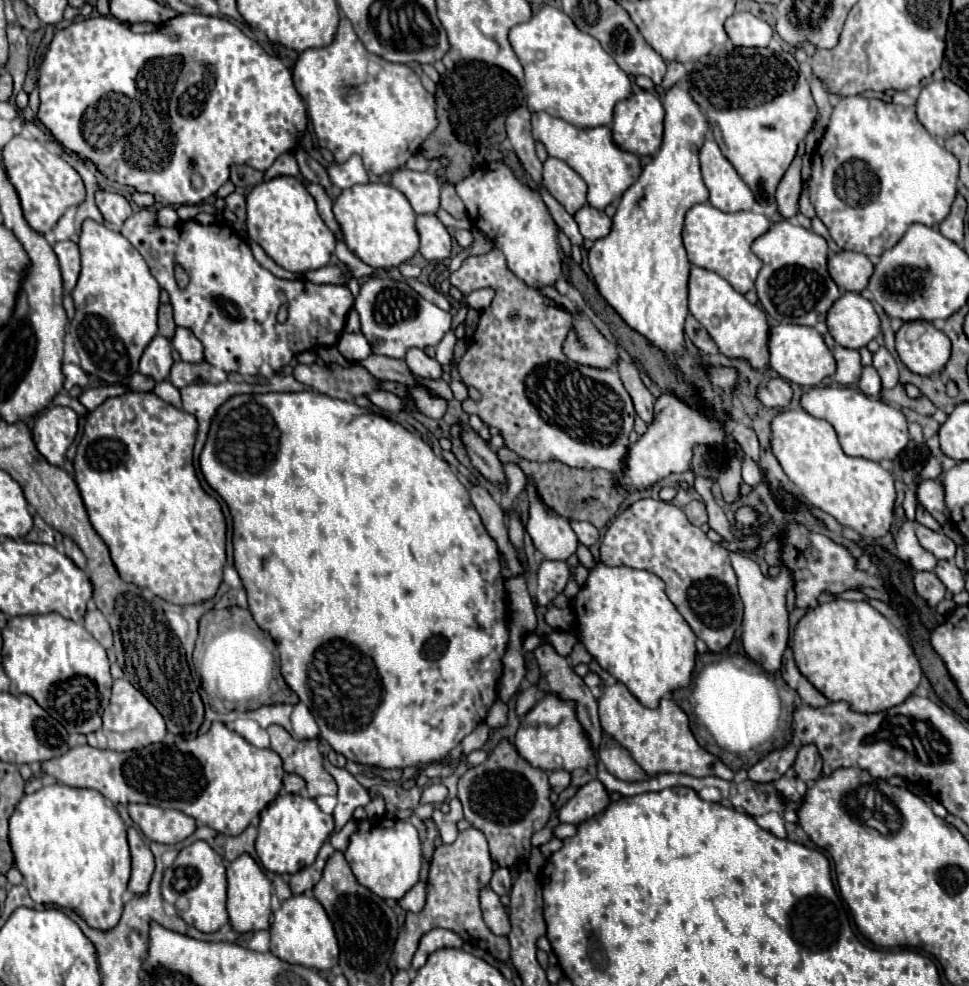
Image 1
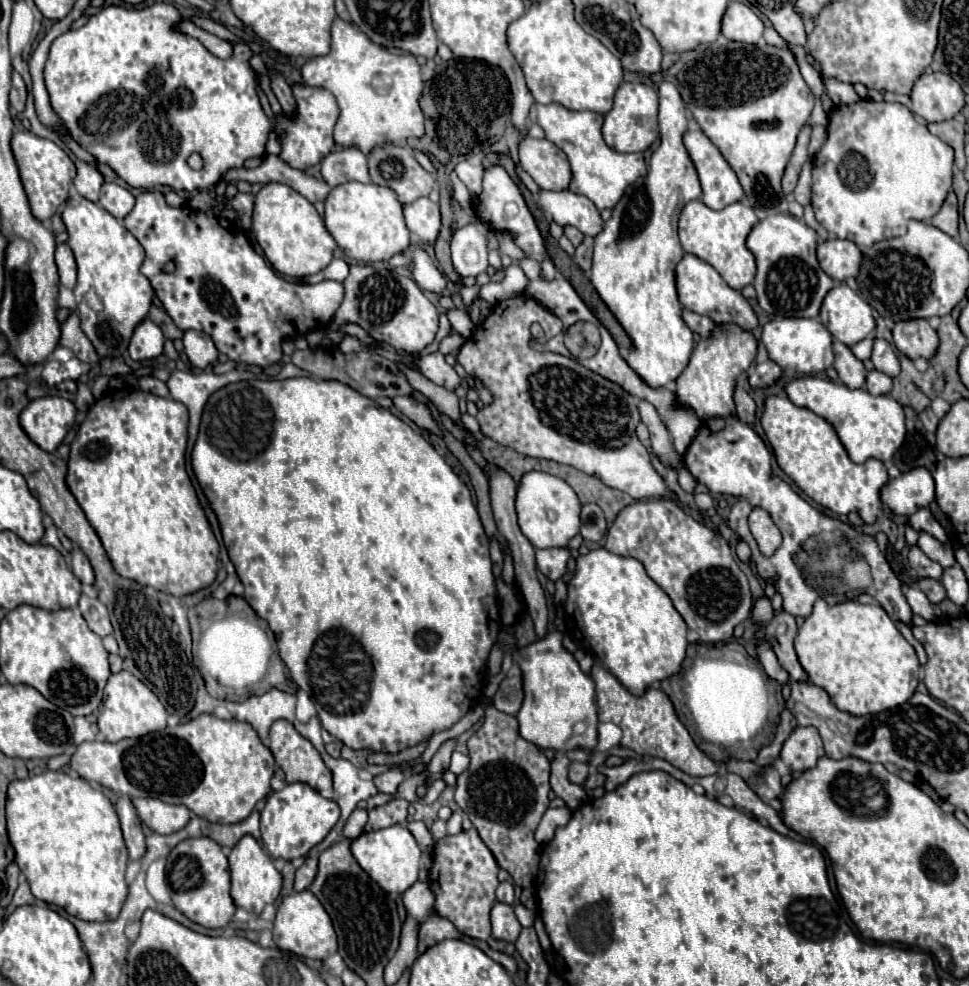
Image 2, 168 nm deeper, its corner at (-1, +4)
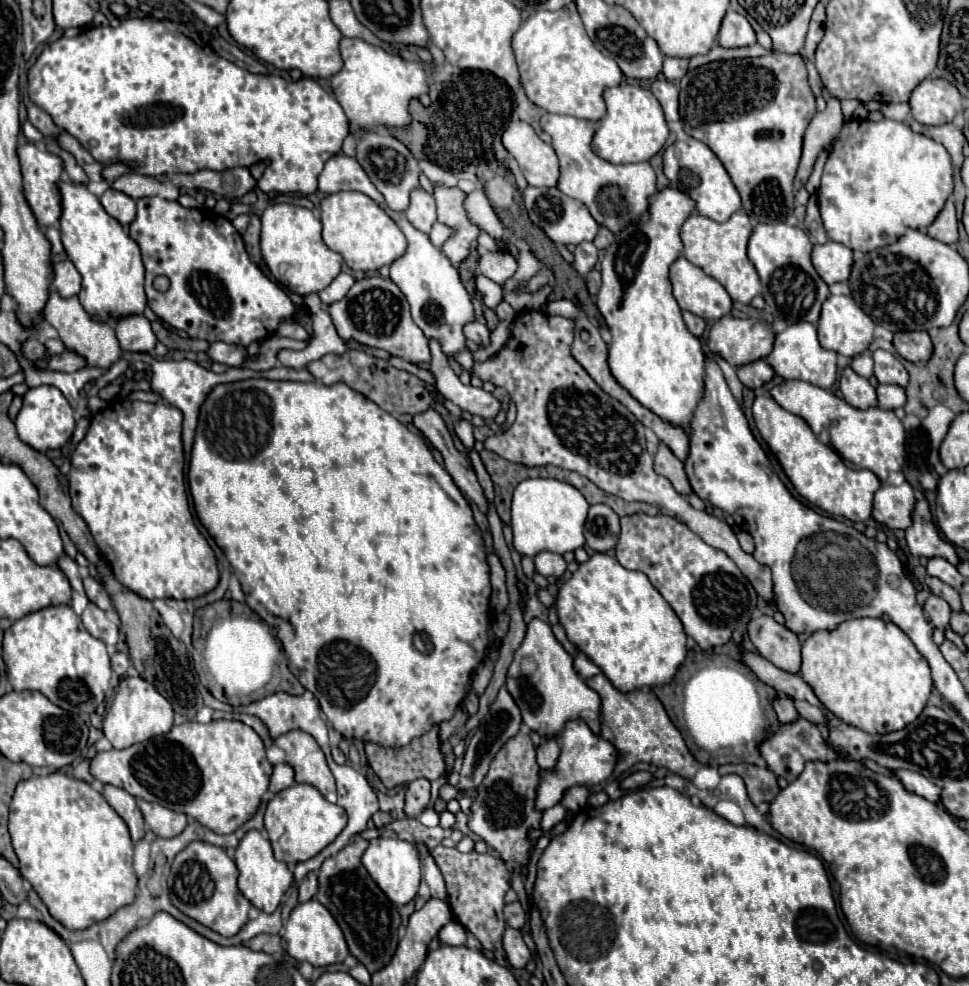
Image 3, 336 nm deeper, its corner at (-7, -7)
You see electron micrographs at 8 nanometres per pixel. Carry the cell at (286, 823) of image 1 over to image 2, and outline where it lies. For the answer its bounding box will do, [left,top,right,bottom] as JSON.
[261,784,339,860]

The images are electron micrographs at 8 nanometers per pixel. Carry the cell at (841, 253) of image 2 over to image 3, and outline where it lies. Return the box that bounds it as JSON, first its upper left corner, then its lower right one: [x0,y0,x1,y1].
[811,241,853,285]

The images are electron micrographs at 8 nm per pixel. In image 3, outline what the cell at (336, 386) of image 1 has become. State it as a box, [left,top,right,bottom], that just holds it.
[307,351,433,417]

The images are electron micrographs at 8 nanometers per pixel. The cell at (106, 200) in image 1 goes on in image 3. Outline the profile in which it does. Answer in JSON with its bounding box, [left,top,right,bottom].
[101,189,135,225]

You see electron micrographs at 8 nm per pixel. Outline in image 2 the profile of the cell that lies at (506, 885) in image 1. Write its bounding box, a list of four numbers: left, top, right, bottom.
[497,882,513,904]

